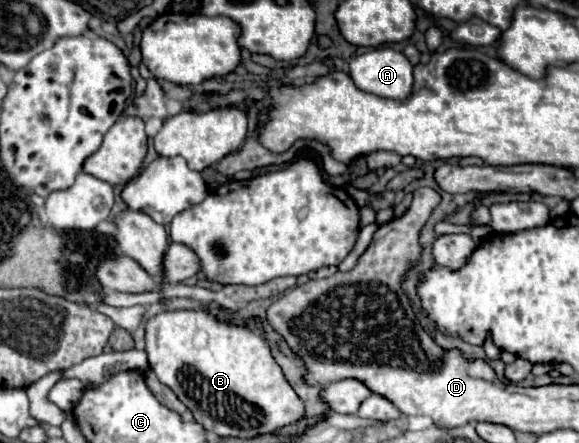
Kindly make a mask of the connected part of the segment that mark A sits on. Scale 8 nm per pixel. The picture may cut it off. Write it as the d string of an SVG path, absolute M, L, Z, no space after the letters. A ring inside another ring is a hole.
M374 48L370 52L364 52L360 56L354 56L350 60L350 78L354 84L370 94L382 96L382 98L408 98L408 90L412 90L412 64L402 52L396 52L392 48Z

